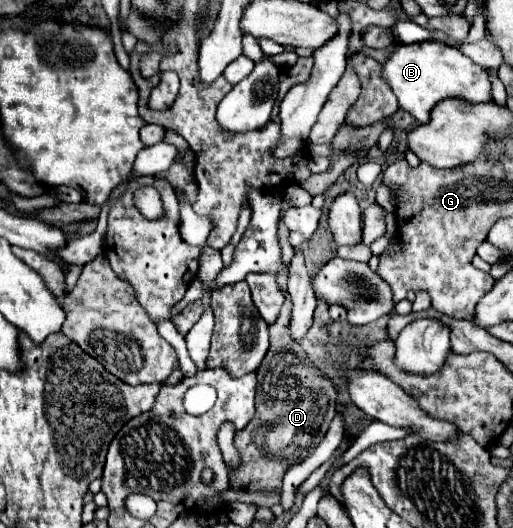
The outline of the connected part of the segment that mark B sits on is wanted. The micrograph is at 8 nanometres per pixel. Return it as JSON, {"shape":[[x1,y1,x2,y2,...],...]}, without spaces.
{"shape":[[442,42,396,46,394,54,382,66,382,76,392,86,400,108,410,112,422,124,430,122,430,110,446,98,460,98,468,104,492,102,492,84,488,70,474,64,458,48,450,48]]}

